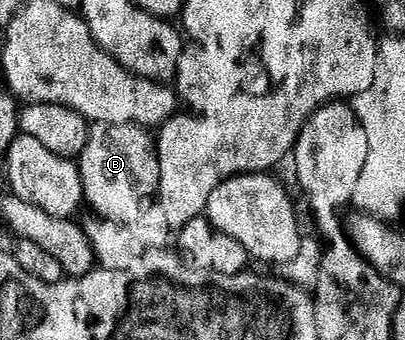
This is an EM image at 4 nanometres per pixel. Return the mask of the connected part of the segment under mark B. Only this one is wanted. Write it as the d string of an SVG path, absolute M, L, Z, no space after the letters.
M99 121L92 124L87 135L87 145L79 154L77 164L83 180L84 202L95 208L96 218L130 226L133 223L131 217L139 213L139 205L145 208L156 200L161 179L156 138L141 125L107 124Z

